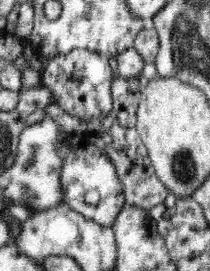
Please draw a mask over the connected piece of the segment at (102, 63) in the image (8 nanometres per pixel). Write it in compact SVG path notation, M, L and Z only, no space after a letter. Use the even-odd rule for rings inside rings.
M72 49L66 54L57 54L49 59L48 65L40 70L40 83L47 85L54 93L55 103L73 117L79 117L86 123L95 116L104 116L112 108L112 76L113 71L109 64L109 57L97 52L89 52L86 49Z

